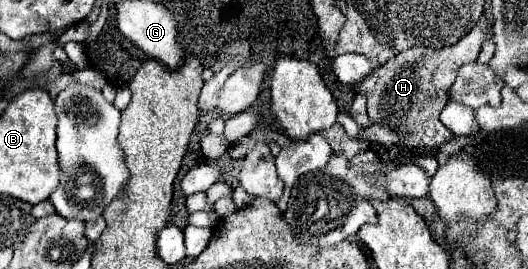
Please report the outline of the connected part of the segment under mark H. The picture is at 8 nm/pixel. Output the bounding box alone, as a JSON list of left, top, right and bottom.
[355,20,489,148]

